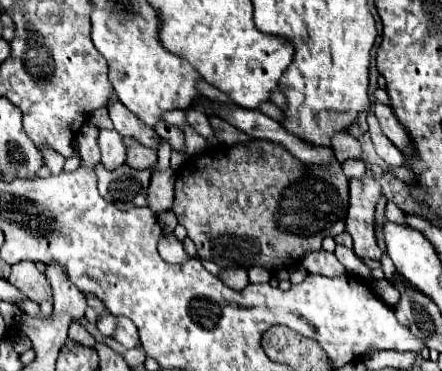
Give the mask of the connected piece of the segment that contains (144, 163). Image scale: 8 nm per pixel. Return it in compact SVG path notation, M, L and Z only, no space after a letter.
M125 139L123 143L127 147L125 165L129 165L131 169L151 169L157 163L157 153L147 149L147 147L143 147L135 139Z

